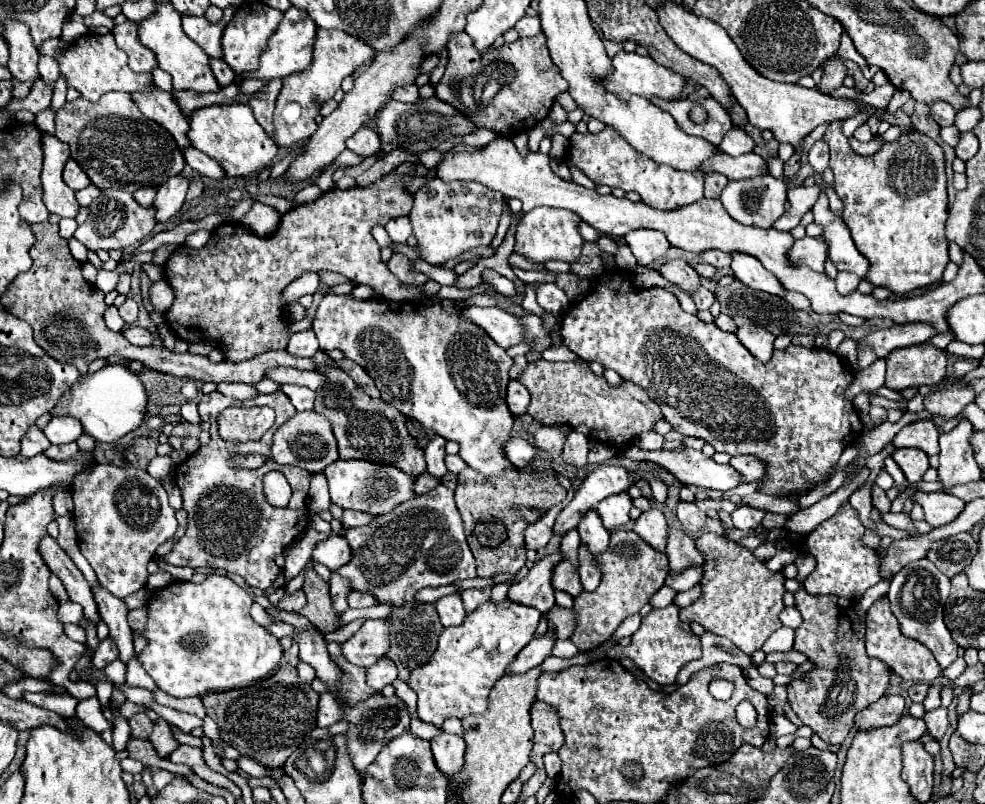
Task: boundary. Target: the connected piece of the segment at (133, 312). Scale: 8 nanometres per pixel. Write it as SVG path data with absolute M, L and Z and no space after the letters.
M126 298L125 302L118 308L118 311L125 323L132 325L138 319L139 306L134 300Z

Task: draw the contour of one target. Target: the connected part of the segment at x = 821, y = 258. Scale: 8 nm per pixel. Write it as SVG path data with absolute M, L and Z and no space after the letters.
M801 238L795 240L789 254L791 266L807 266L813 272L825 272L825 260L827 260L827 244L821 238Z

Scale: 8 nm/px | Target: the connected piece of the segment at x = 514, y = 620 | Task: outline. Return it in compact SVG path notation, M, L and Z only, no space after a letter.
M505 600L497 606L493 602L481 604L475 612L467 614L461 628L445 628L431 662L415 668L409 678L409 686L419 696L419 718L441 728L443 720L449 716L481 714L487 708L489 690L503 676L507 664L515 660L519 650L533 638L539 620L539 610Z

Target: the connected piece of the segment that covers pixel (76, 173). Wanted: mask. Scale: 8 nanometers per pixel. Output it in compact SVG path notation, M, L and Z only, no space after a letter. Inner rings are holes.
M69 158L67 164L65 164L65 170L63 170L63 180L65 184L71 188L71 190L81 190L81 188L87 188L91 182L89 178L85 176L85 172L79 168L79 164Z

